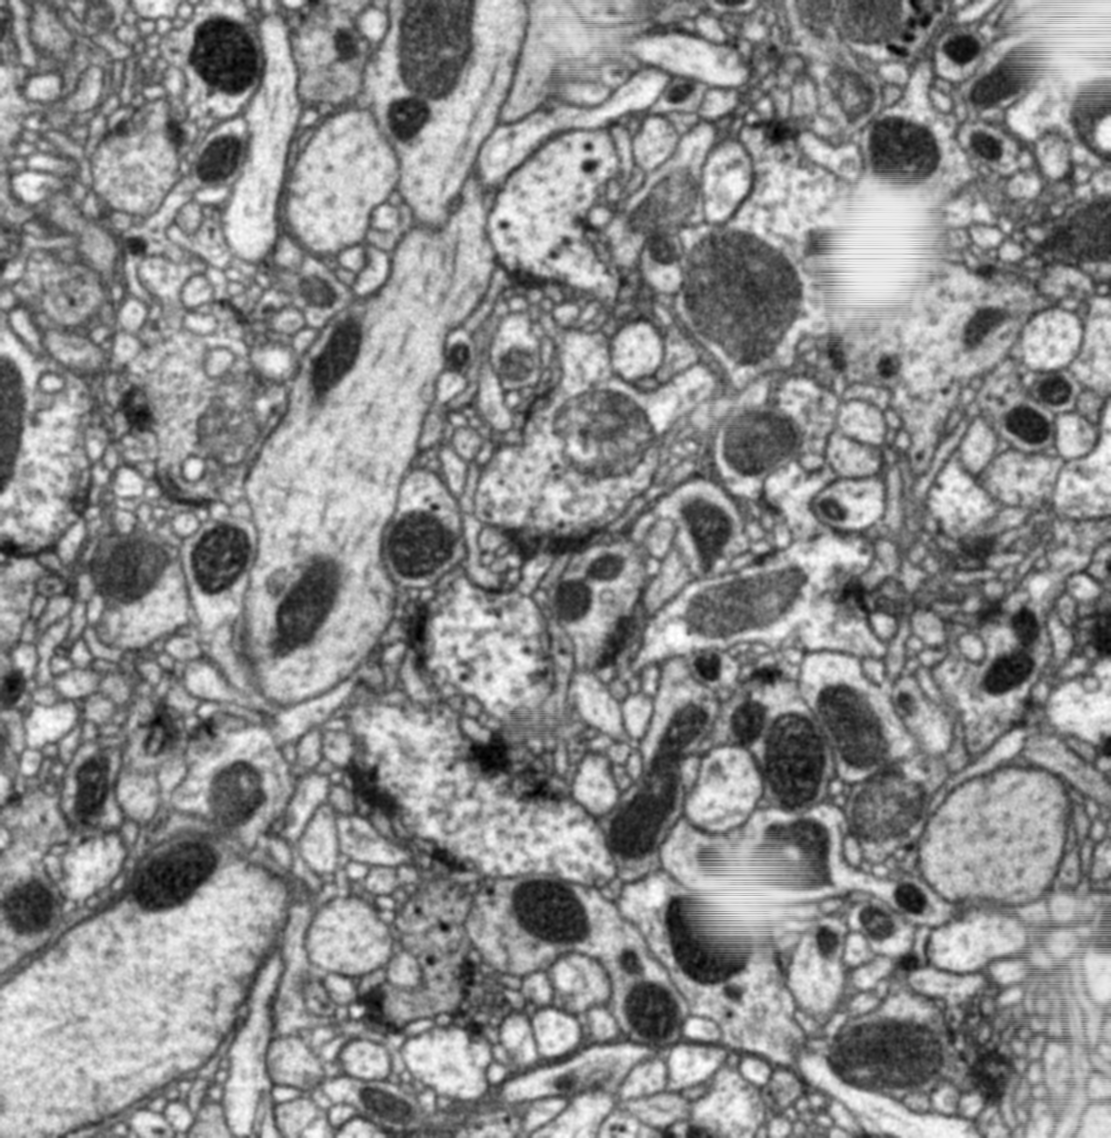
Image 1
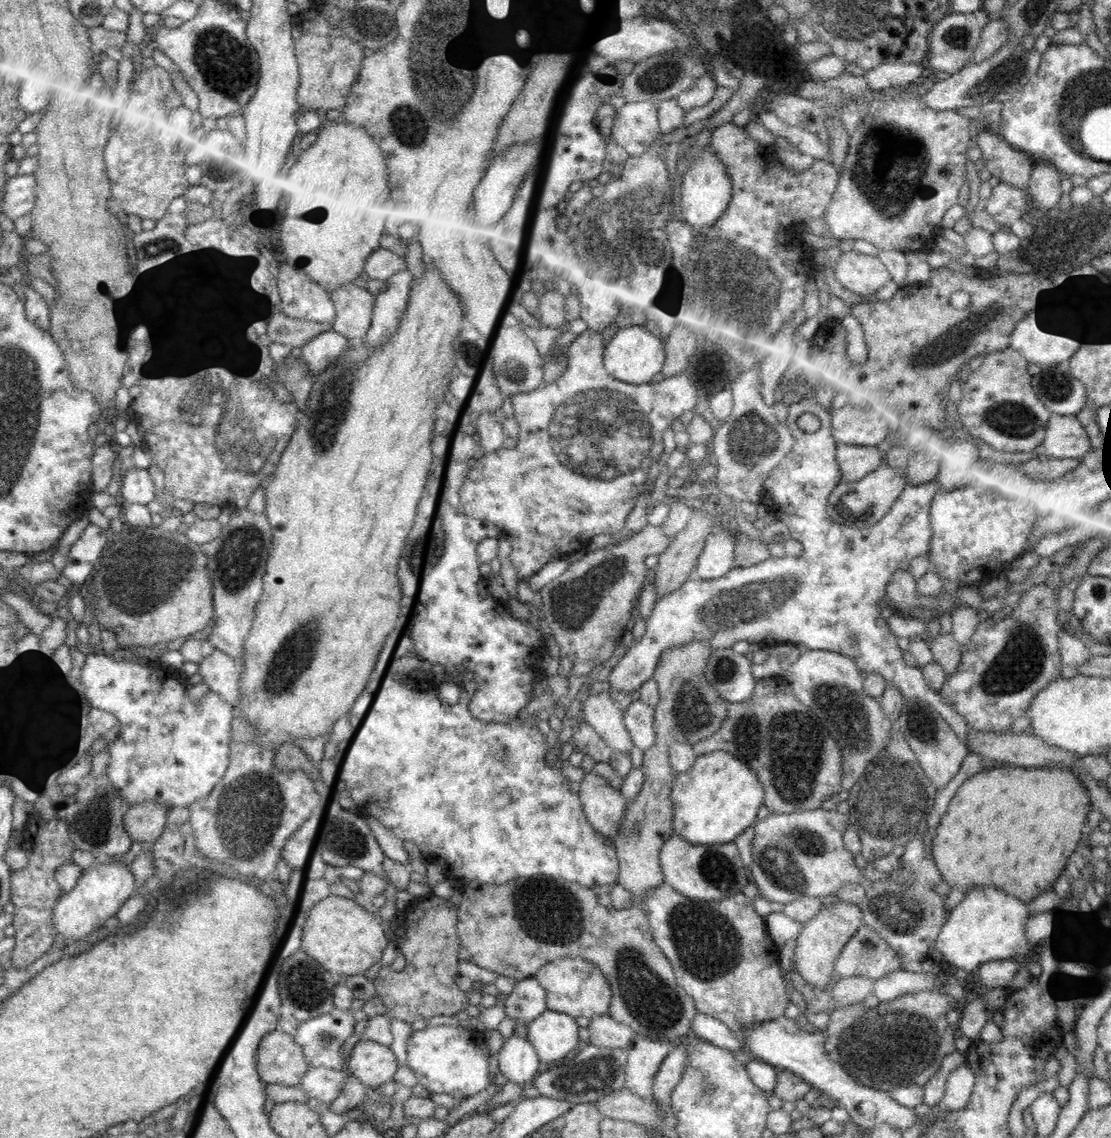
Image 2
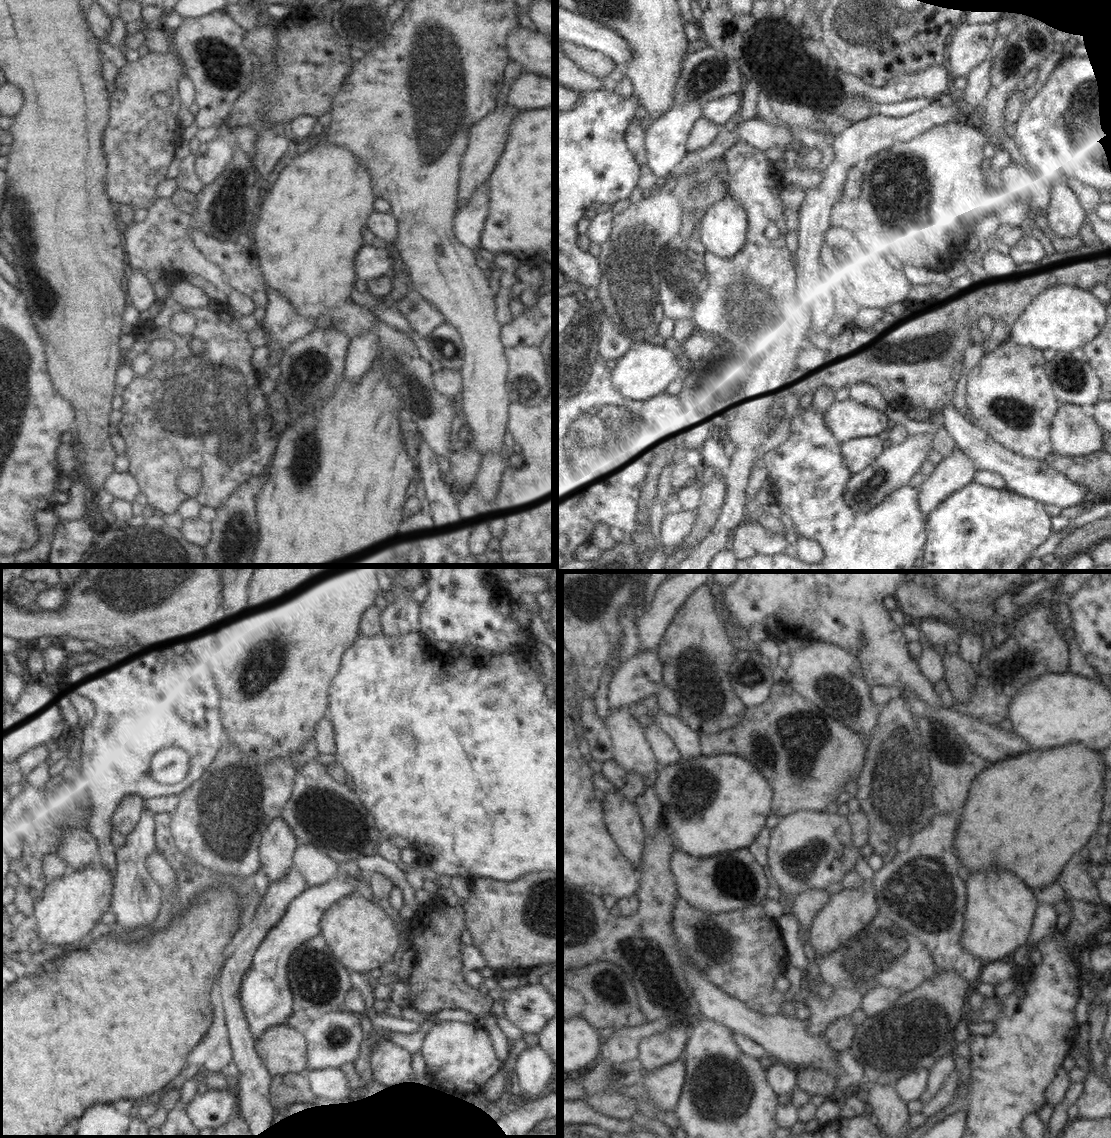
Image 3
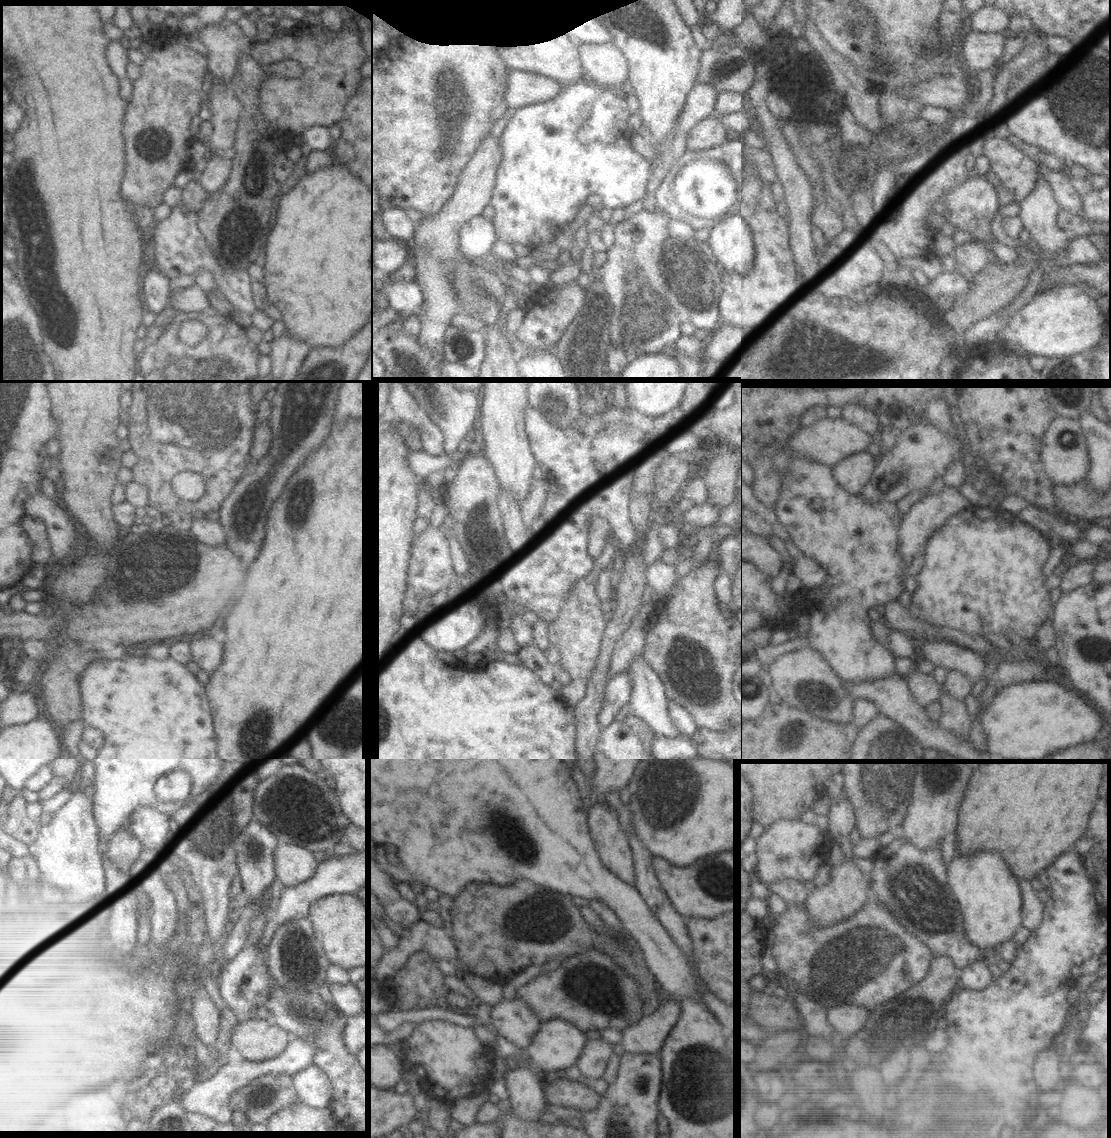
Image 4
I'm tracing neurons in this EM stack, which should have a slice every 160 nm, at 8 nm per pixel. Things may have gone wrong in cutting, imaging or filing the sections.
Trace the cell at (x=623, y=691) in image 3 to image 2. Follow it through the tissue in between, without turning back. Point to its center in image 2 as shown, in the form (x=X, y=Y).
(x=826, y=598)

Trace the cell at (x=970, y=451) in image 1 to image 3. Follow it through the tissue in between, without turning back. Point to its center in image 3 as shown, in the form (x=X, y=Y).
(x=954, y=473)

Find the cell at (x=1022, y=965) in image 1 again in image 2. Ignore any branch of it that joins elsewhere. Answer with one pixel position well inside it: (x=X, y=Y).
(x=1001, y=973)

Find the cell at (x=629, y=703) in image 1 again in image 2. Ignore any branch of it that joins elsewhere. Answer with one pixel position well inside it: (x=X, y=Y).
(x=638, y=718)

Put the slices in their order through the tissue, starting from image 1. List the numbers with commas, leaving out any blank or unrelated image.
1, 2, 3, 4

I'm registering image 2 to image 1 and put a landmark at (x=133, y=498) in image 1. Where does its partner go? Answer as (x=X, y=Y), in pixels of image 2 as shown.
(x=146, y=503)

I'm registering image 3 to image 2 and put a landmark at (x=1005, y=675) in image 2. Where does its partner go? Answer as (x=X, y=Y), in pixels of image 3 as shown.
(x=1010, y=671)

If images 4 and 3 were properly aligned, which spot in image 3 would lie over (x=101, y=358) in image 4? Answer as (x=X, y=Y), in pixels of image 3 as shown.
(x=89, y=349)

